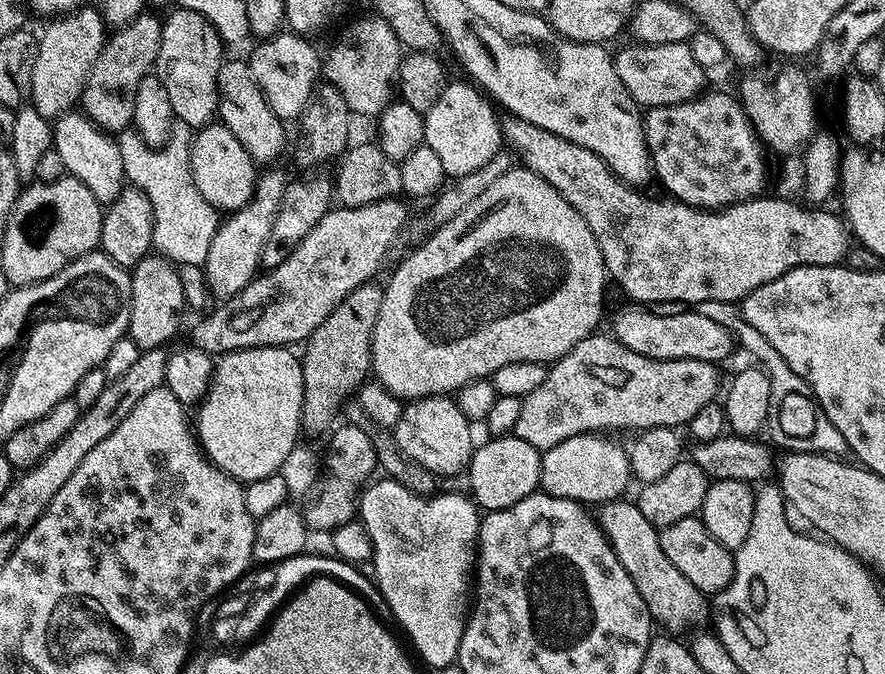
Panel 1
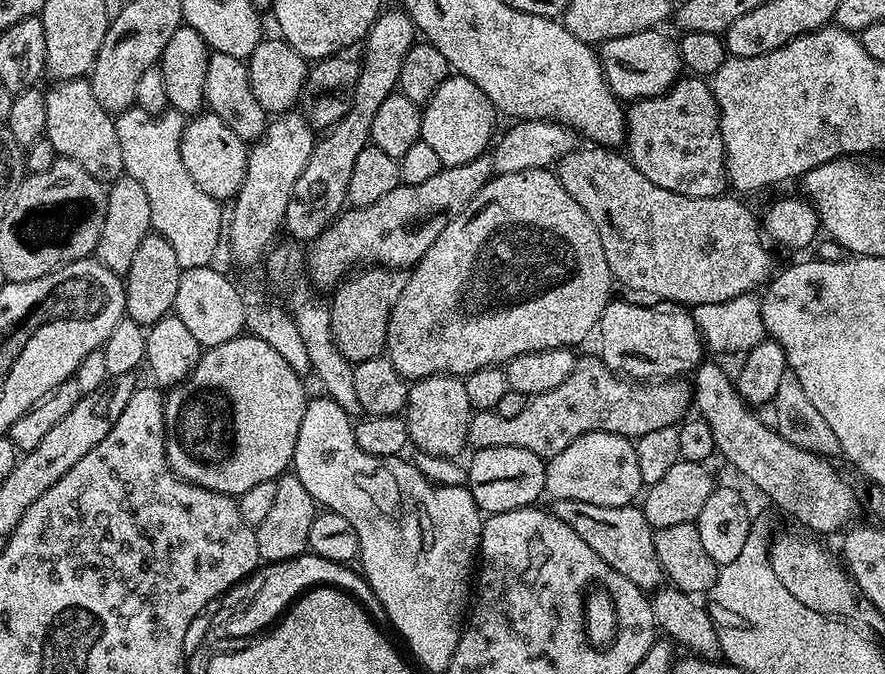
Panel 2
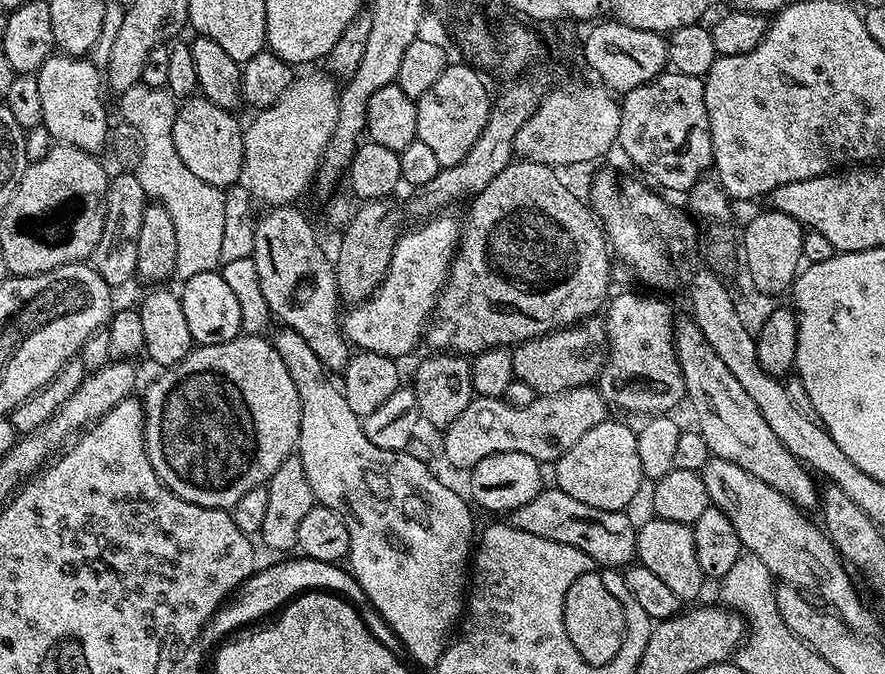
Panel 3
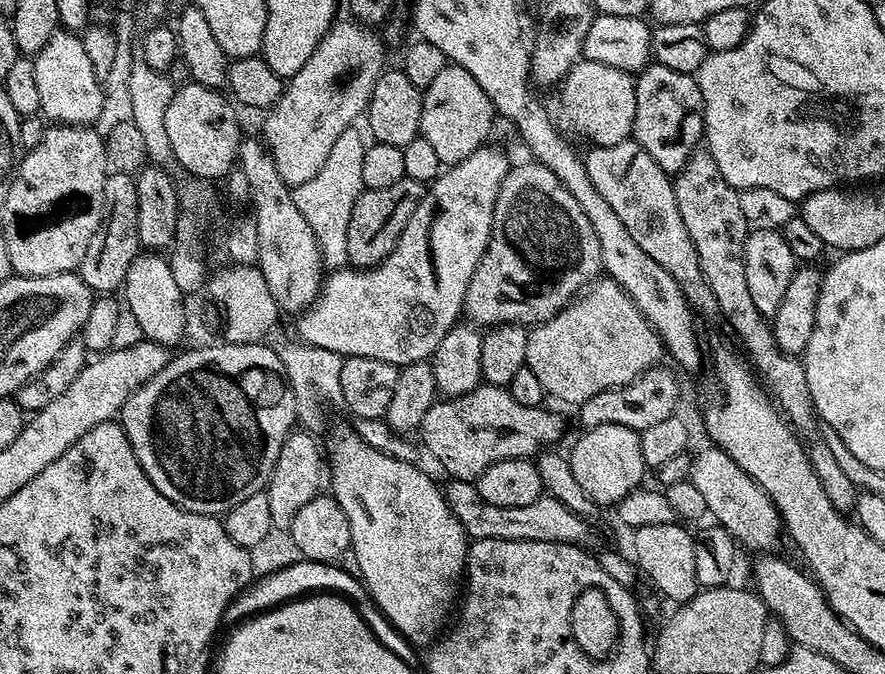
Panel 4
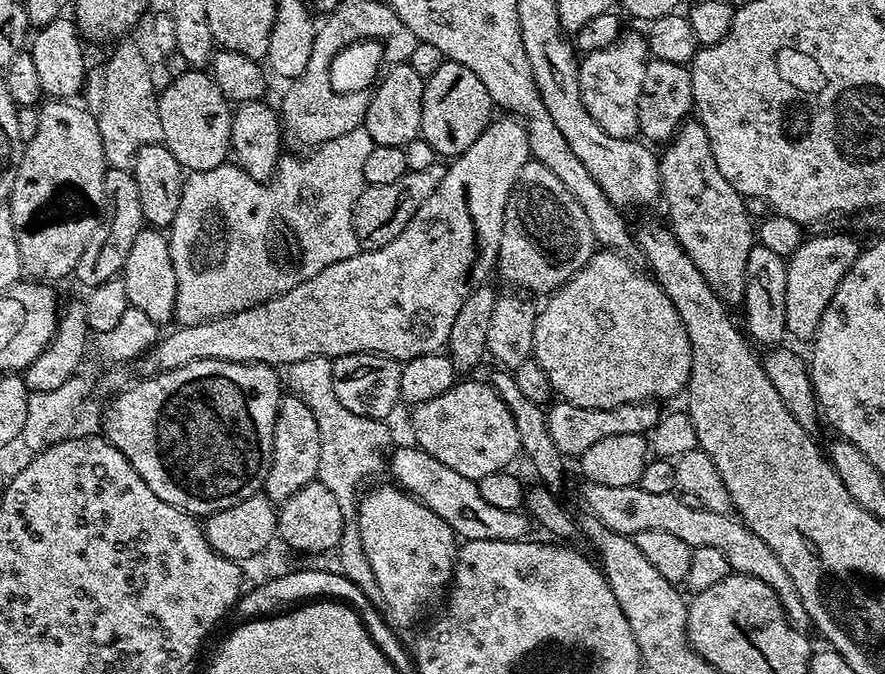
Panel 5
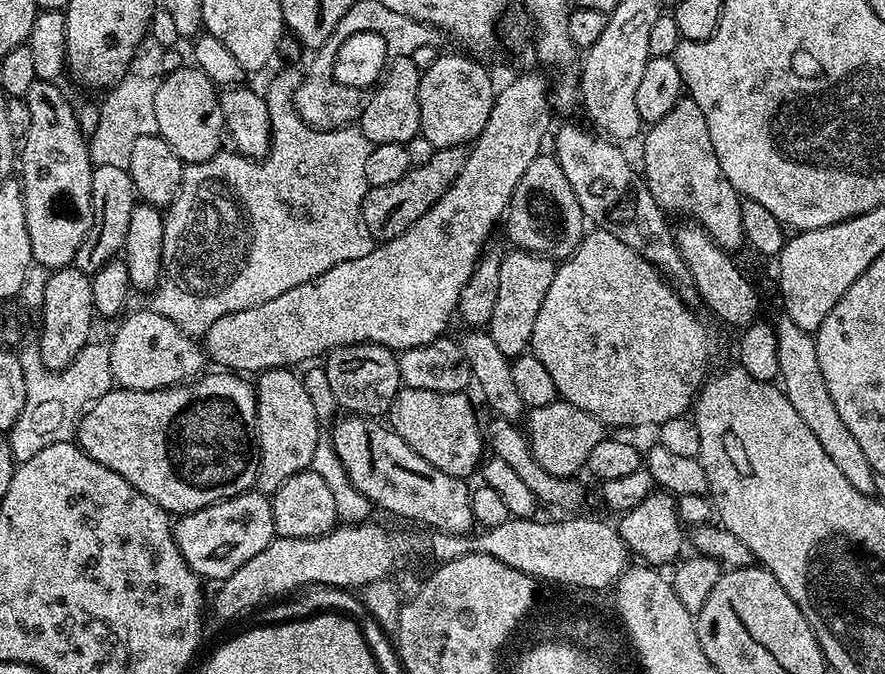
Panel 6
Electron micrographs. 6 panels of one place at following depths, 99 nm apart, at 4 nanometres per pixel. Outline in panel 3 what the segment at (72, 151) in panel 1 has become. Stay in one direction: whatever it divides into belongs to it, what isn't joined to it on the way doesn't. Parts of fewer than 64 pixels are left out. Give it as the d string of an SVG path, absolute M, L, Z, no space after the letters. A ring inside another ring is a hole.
M53 54L46 58L46 62L42 62L34 75L42 98L42 126L50 130L53 141L96 154L105 147L110 121L104 96L100 93L102 72L90 61L82 56Z

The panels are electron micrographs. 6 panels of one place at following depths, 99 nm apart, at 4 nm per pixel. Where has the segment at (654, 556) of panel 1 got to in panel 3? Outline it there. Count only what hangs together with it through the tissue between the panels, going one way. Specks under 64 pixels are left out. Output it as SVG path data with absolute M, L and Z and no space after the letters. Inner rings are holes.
M544 486L541 487L539 494L530 498L530 502L526 502L526 506L518 506L513 512L507 513L506 520L518 530L538 534L538 538L550 538L550 542L562 542L566 546L574 546L582 550L582 554L589 556L593 565L620 570L633 563L636 550L637 525L632 524L628 515L627 511L598 510L598 506L586 506L586 502L578 502L578 498L570 498L570 494L566 494L561 488Z

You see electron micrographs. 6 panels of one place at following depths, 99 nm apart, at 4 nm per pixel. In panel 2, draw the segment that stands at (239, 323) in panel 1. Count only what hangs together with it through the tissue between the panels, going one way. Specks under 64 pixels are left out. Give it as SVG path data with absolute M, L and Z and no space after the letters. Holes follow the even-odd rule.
M485 154L474 158L470 162L462 162L462 166L441 167L434 178L427 182L417 184L400 184L390 194L378 198L374 206L362 206L361 208L349 207L333 220L332 225L319 236L311 241L306 252L306 275L317 289L331 289L340 283L345 276L353 271L354 266L383 266L389 270L396 268L411 269L434 246L438 234L446 230L448 223L467 206L482 190L482 186L492 179L492 157Z

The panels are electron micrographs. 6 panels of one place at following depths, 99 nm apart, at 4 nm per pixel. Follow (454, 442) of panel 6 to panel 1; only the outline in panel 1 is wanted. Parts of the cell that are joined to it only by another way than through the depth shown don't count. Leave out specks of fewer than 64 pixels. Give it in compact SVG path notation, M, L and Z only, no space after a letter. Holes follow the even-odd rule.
M593 334L588 336L582 342L578 342L578 346L574 346L558 361L555 361L548 368L548 376L542 382L542 386L538 386L538 390L534 390L530 395L522 399L522 415L518 417L516 430L514 435L522 438L522 442L530 442L530 446L539 448L553 448L558 446L558 442L566 442L566 438L574 438L585 434L604 434L609 430L607 428L632 428L633 433L643 432L646 428L675 428L687 426L694 418L694 414L698 414L698 410L702 410L702 406L713 403L717 399L716 396L716 371L717 365L707 364L705 360L655 360L654 358L646 358L642 354L634 354L632 350L620 344L620 341L611 335L600 336L601 334Z

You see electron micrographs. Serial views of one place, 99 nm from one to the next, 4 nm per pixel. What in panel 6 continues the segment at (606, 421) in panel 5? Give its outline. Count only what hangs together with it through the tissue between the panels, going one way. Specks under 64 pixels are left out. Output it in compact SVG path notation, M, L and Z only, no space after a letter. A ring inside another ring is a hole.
M557 398L550 406L538 406L531 409L526 416L526 437L532 457L550 474L555 476L575 477L579 468L587 465L594 446L606 438L606 426L596 416L586 410L578 410L568 400Z

